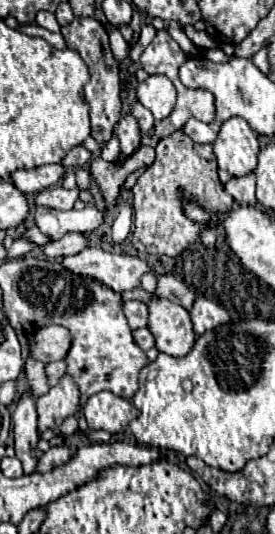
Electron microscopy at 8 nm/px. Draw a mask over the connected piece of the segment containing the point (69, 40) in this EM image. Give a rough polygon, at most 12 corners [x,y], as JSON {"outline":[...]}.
{"outline":[[96,18],[62,28],[90,70],[84,98],[92,138],[106,144],[120,120],[118,66]]}

